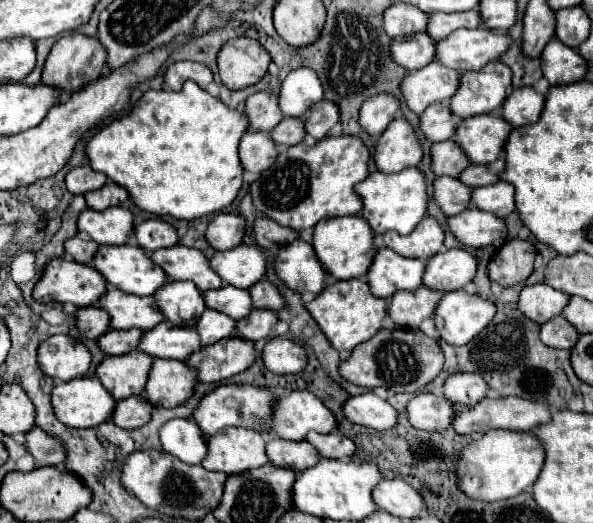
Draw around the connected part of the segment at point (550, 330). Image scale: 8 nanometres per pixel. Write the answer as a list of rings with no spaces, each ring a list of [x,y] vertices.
[[[562,315],[552,317],[540,327],[540,341],[554,349],[572,349],[572,345],[576,345],[576,337],[576,329],[568,325],[568,321],[564,321]]]

